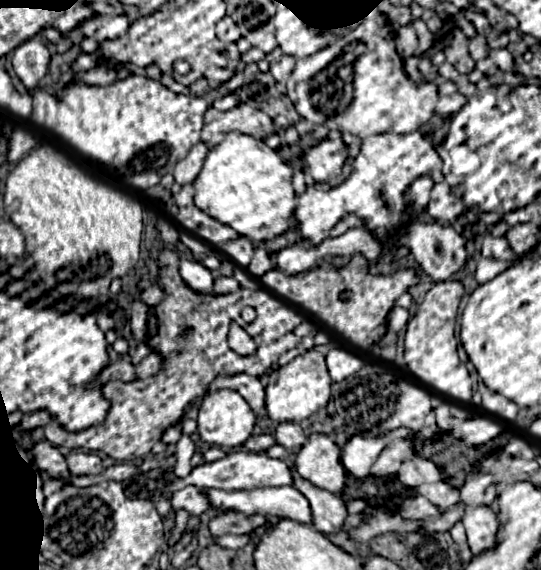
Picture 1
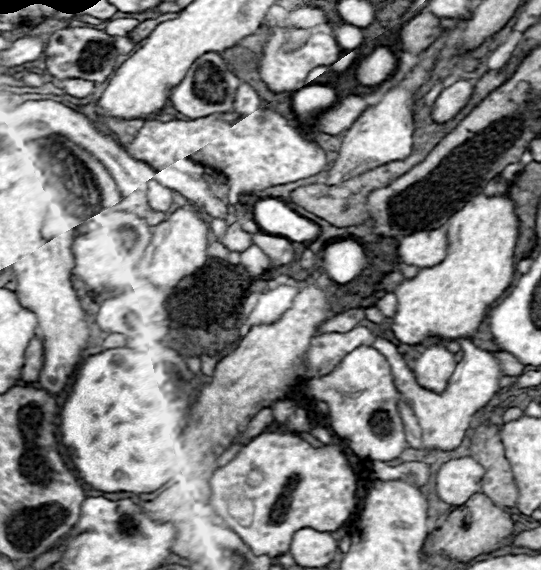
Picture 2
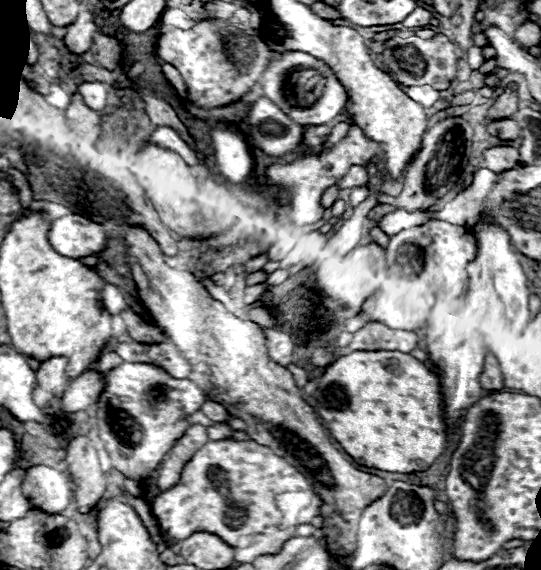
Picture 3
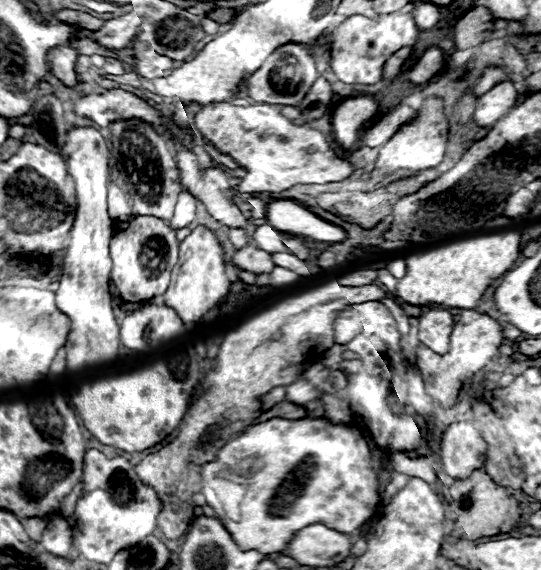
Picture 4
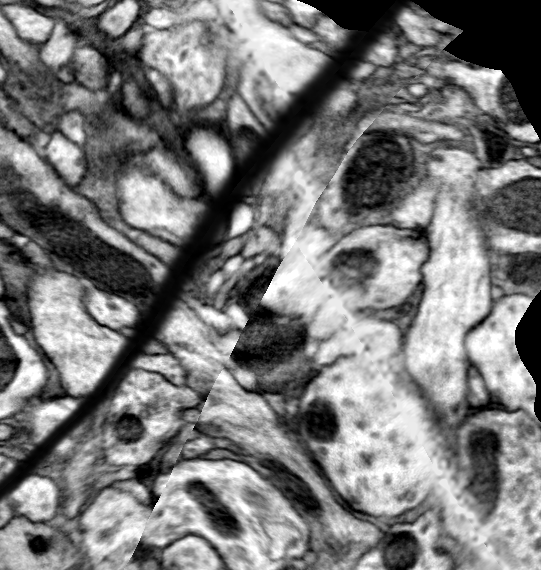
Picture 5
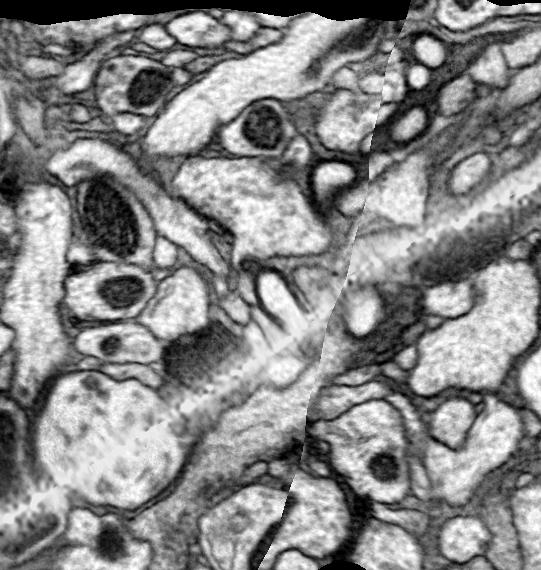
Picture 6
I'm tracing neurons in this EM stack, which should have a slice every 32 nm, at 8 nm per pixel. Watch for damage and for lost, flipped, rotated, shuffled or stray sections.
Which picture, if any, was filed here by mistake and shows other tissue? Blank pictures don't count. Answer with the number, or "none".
1

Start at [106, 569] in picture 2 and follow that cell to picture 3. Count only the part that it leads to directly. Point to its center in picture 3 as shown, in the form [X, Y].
[403, 528]

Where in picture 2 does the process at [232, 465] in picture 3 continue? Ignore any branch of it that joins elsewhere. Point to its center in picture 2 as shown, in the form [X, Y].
[290, 484]

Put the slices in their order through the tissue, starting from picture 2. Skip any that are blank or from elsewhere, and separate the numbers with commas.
2, 6, 4, 5, 3

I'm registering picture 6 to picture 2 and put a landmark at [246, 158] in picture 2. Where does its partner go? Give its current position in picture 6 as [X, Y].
[252, 218]

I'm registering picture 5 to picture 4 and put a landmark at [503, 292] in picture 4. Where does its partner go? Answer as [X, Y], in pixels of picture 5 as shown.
[41, 373]

